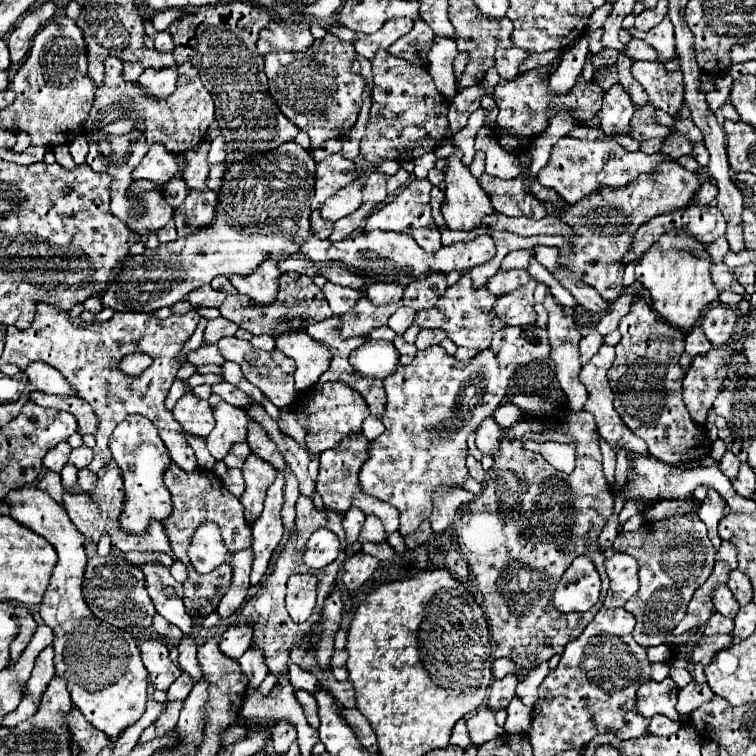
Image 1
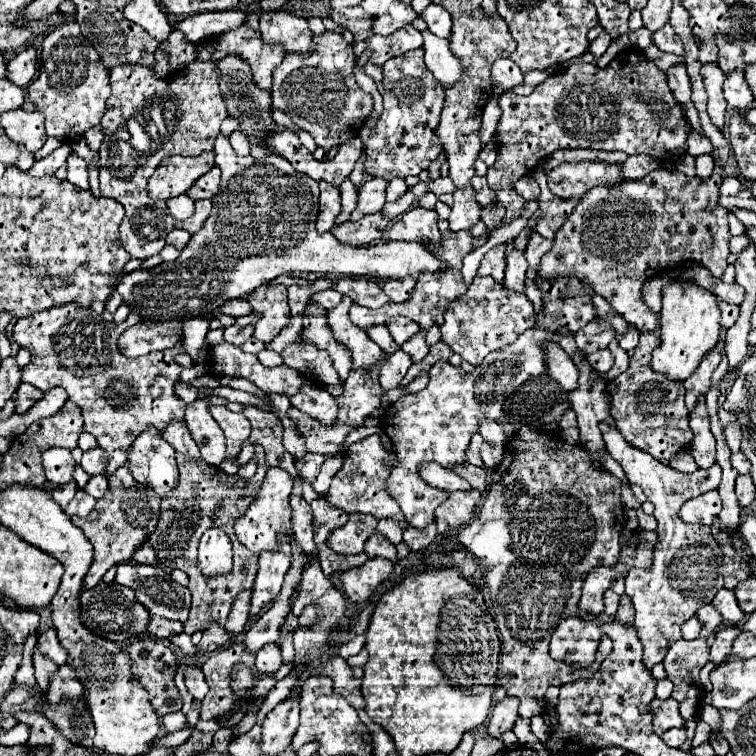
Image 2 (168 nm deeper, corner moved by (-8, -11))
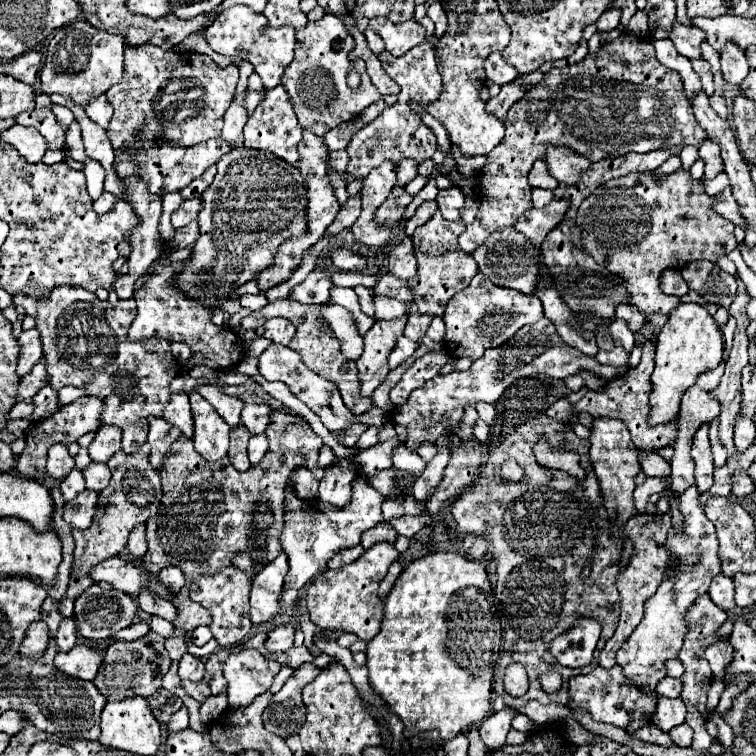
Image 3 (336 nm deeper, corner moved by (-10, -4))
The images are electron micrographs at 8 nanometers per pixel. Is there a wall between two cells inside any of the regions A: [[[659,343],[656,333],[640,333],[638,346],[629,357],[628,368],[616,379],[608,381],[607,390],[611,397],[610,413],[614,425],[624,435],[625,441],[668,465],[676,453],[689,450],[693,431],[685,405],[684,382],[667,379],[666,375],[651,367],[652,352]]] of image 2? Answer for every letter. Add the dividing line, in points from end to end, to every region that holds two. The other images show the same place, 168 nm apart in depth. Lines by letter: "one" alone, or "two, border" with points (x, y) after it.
A: one

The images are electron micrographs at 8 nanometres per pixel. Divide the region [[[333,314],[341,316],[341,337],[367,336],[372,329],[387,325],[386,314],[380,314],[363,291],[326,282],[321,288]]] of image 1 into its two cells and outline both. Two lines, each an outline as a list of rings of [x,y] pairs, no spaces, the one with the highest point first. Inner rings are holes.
[[[330,281],[326,282],[321,290],[332,313],[339,316],[354,308],[354,305],[358,303],[358,299],[362,297],[363,293],[363,291],[340,286]]]
[[[363,292],[362,297],[358,299],[358,303],[354,305],[354,308],[341,316],[341,337],[369,337],[372,329],[387,325],[384,316],[386,314],[380,314],[380,308],[376,308],[376,305],[372,304]]]

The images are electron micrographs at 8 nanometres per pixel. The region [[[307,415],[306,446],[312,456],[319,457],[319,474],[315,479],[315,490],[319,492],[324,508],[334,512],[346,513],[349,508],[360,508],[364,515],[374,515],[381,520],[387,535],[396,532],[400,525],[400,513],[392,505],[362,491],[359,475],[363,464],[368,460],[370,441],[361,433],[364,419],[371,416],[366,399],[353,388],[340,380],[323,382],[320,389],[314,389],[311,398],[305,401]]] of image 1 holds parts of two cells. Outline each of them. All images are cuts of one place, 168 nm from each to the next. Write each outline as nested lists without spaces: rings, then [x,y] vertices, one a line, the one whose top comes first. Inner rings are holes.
[[[340,380],[323,382],[320,389],[314,389],[311,398],[305,401],[307,415],[306,446],[312,456],[329,448],[338,447],[347,436],[358,435],[364,419],[371,416],[366,399],[353,388]]]
[[[358,433],[358,435],[347,436],[345,440],[341,440],[338,447],[329,448],[319,454],[319,474],[315,479],[315,490],[319,492],[325,509],[346,513],[349,508],[360,508],[364,515],[378,517],[389,535],[398,530],[400,513],[392,505],[375,496],[369,496],[360,488],[359,475],[363,464],[368,460],[369,449],[370,441],[362,433]]]

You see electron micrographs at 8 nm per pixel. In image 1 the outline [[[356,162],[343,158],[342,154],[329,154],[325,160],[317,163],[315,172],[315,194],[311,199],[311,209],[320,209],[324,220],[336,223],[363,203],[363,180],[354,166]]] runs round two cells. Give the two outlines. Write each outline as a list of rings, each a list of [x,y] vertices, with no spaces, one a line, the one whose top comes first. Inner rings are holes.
[[[329,154],[325,160],[317,163],[315,172],[315,194],[311,199],[311,209],[323,207],[326,199],[336,194],[340,188],[361,178],[354,166],[356,162],[343,158],[342,154]]]
[[[362,178],[353,180],[350,184],[340,188],[336,194],[326,199],[326,203],[320,209],[324,220],[336,223],[354,210],[360,208],[363,203],[363,180]]]

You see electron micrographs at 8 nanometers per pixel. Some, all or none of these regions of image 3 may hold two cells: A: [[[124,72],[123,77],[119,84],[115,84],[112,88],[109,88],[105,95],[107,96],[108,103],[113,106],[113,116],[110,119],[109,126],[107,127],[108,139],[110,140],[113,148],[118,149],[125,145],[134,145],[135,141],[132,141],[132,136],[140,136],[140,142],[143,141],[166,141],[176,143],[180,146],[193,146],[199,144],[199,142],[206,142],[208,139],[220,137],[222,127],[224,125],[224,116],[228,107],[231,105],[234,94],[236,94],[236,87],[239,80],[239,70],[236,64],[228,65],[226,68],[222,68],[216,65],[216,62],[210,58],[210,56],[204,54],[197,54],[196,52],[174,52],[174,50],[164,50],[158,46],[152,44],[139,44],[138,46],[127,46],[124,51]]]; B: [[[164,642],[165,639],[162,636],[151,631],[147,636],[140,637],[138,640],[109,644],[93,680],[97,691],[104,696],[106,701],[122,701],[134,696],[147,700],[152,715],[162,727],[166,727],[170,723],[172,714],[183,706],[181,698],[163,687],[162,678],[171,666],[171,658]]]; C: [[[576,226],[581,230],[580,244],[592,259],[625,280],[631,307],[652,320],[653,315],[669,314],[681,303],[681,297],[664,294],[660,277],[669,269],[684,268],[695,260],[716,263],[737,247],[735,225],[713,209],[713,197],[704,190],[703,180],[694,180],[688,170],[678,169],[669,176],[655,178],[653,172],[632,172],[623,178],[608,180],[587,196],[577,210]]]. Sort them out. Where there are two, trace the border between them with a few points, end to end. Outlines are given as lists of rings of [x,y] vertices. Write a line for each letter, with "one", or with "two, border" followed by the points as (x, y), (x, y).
A: one
B: one
C: one

